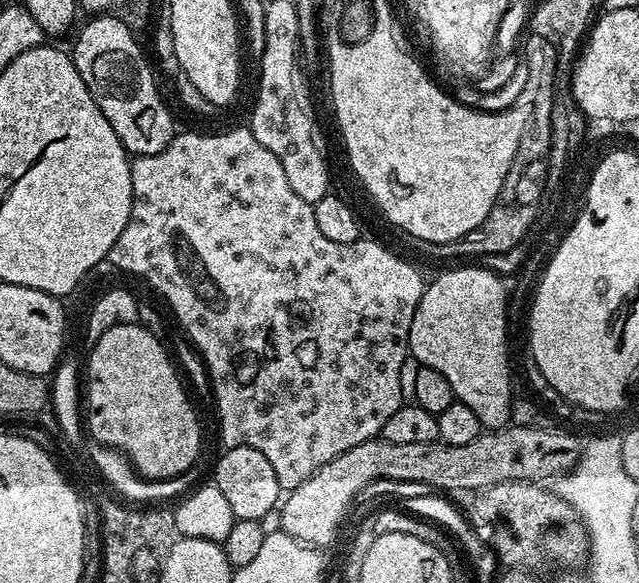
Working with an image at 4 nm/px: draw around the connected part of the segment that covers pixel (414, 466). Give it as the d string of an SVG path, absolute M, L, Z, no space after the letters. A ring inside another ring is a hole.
M505 426L499 430L484 430L474 442L466 442L466 446L450 446L433 442L428 438L422 438L418 442L399 443L386 442L382 438L373 438L338 454L326 466L322 466L306 482L302 482L296 488L291 489L283 497L279 505L281 514L281 532L290 534L294 539L302 541L303 544L310 544L313 548L321 550L327 549L326 546L336 536L336 531L340 528L340 523L344 520L344 515L348 512L348 507L352 504L352 499L359 497L368 484L376 480L397 480L398 482L420 482L425 483L431 490L439 490L444 494L450 492L472 492L483 490L501 484L507 480L526 480L529 482L548 482L553 478L559 478L565 472L571 472L580 458L582 444L575 435L566 438L566 446L556 448L554 452L546 452L546 456L540 456L540 444L508 444L512 442L510 436L516 434L516 427Z

